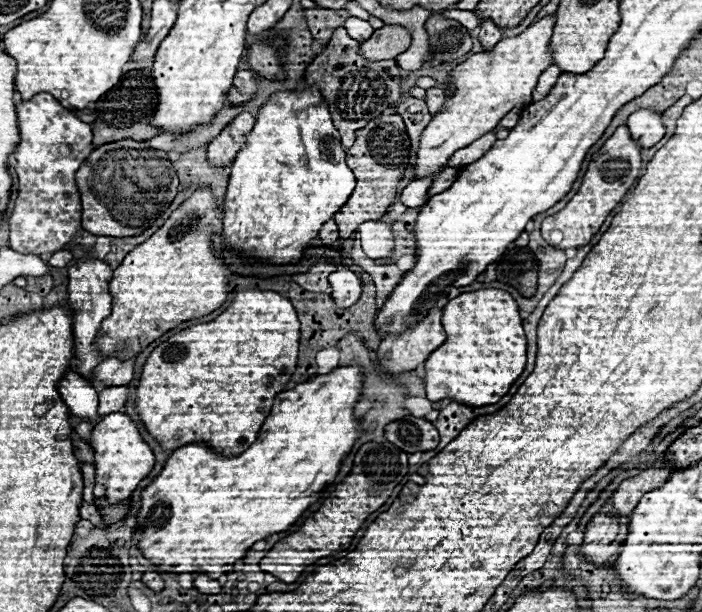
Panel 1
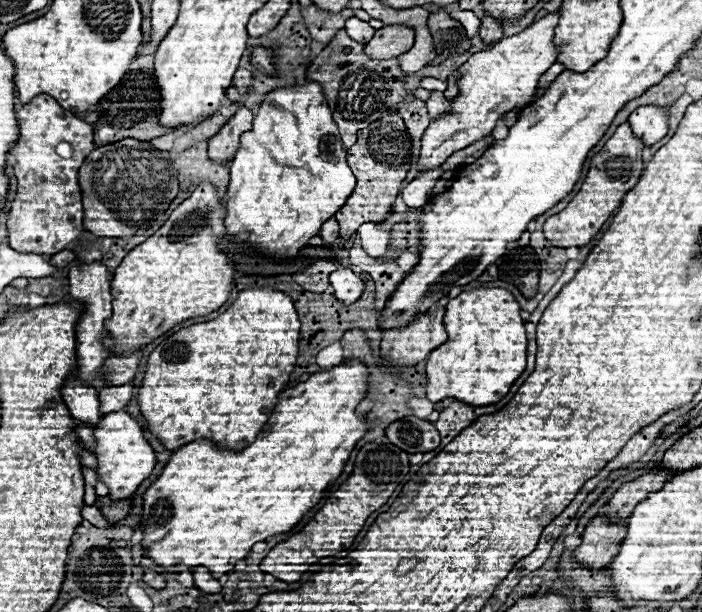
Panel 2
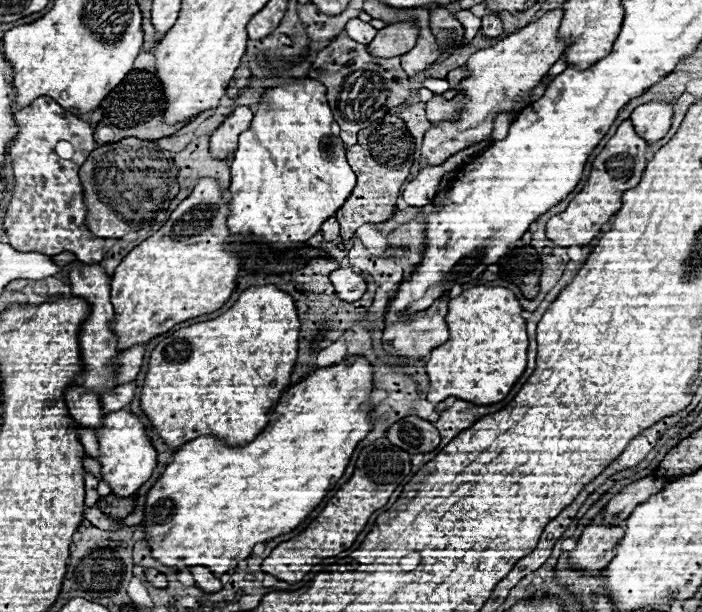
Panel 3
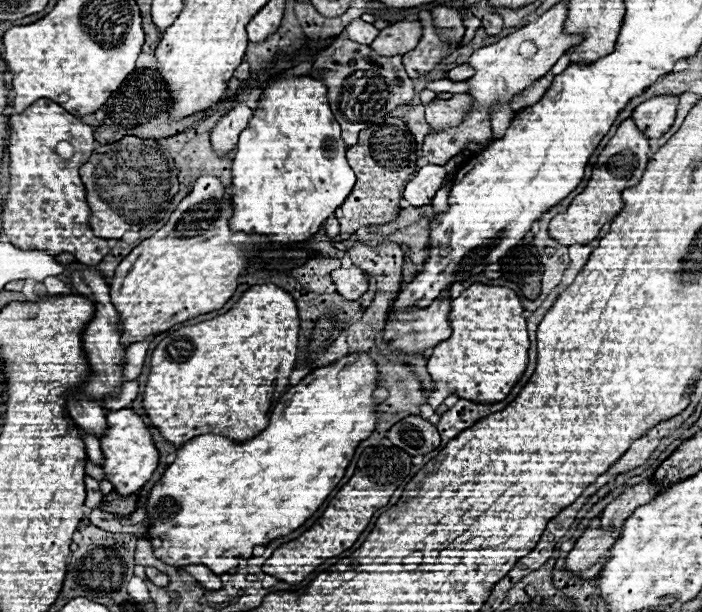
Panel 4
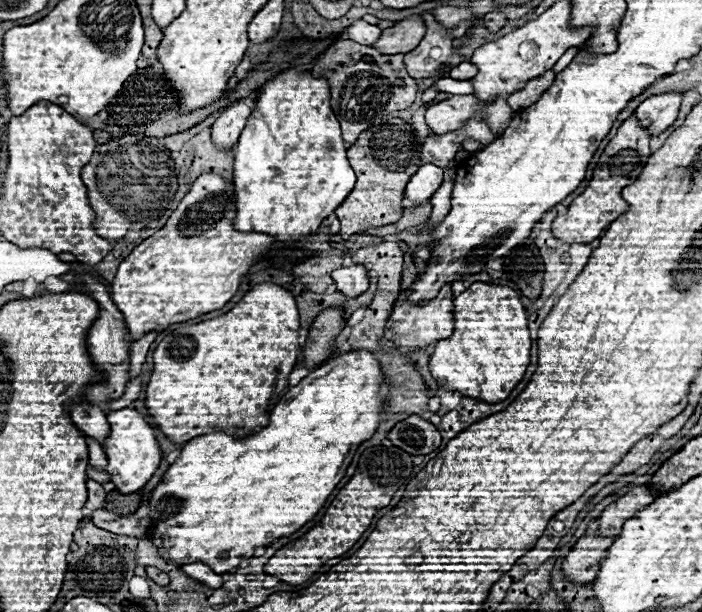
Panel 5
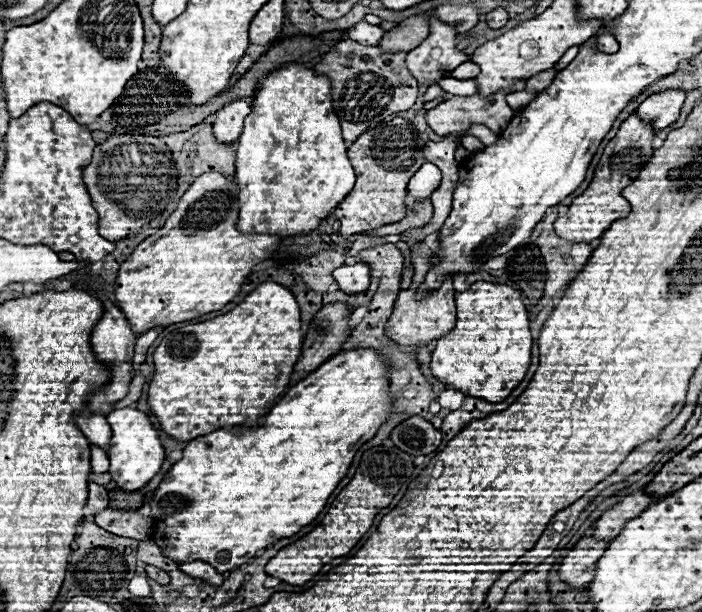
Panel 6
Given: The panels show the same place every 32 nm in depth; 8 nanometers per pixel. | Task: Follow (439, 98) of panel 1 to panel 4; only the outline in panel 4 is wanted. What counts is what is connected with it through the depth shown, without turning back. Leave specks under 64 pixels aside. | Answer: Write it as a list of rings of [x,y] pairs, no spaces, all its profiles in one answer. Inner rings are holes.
[[[470,94],[452,96],[450,100],[434,100],[426,104],[426,122],[438,132],[446,128],[456,128],[472,110],[472,104],[474,100]]]

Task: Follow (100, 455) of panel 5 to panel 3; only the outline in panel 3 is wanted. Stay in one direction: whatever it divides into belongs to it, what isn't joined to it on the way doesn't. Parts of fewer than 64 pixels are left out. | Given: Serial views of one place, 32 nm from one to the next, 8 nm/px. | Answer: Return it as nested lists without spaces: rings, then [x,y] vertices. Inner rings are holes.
[[[80,428],[78,430],[78,436],[80,436],[80,440],[82,440],[82,444],[84,444],[84,448],[86,448],[86,454],[90,456],[90,458],[100,458],[100,454],[98,454],[98,438],[96,438],[96,434],[92,432],[92,430],[86,430],[86,428]]]

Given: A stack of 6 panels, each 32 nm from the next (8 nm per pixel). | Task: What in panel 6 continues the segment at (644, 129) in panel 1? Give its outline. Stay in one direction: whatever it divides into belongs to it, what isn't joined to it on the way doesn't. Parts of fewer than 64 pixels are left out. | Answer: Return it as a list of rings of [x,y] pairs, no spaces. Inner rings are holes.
[[[662,90],[656,92],[652,96],[648,96],[640,106],[640,118],[648,120],[648,124],[652,124],[652,128],[656,128],[656,132],[664,130],[666,126],[670,126],[672,122],[678,120],[680,108],[686,100],[686,92],[684,90]]]

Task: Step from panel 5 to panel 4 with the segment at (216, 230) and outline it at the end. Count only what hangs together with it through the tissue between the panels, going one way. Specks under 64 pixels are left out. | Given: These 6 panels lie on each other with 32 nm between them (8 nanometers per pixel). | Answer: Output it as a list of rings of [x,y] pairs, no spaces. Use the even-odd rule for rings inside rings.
[[[200,176],[164,228],[136,246],[116,268],[110,284],[112,304],[120,312],[124,344],[160,334],[174,324],[220,310],[236,292],[238,278],[270,238],[230,230],[232,190],[216,176]]]

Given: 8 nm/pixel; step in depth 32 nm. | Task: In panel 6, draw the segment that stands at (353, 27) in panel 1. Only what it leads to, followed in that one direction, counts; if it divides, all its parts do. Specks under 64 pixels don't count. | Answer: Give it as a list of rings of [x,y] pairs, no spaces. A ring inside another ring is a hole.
[[[358,22],[354,28],[348,28],[348,38],[364,46],[376,46],[384,38],[384,30],[368,22]]]

